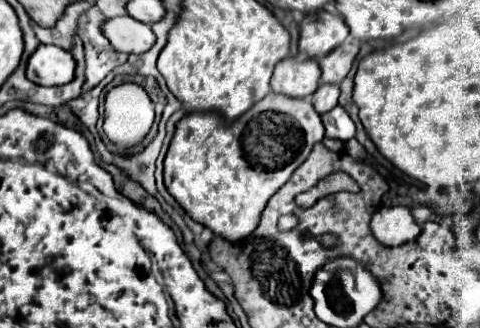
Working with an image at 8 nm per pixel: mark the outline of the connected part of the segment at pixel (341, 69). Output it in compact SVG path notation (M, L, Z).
M343 42L341 46L337 46L337 50L331 50L329 54L325 54L325 58L319 58L321 82L339 84L351 70L357 52L359 52L359 42Z

